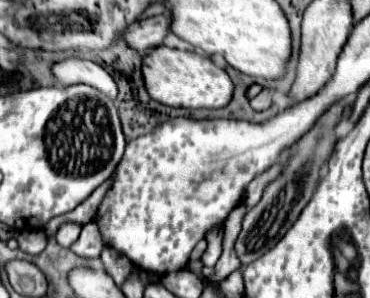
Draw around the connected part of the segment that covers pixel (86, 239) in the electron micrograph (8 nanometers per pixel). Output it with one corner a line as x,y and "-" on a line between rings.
86,223
86,225
82,227
82,233
80,233
78,241
76,241
70,249
72,249
76,255
80,255
80,257
92,259
92,257
100,257
102,247
104,247
104,243
102,243
102,239
100,239
100,231
98,231
96,223

